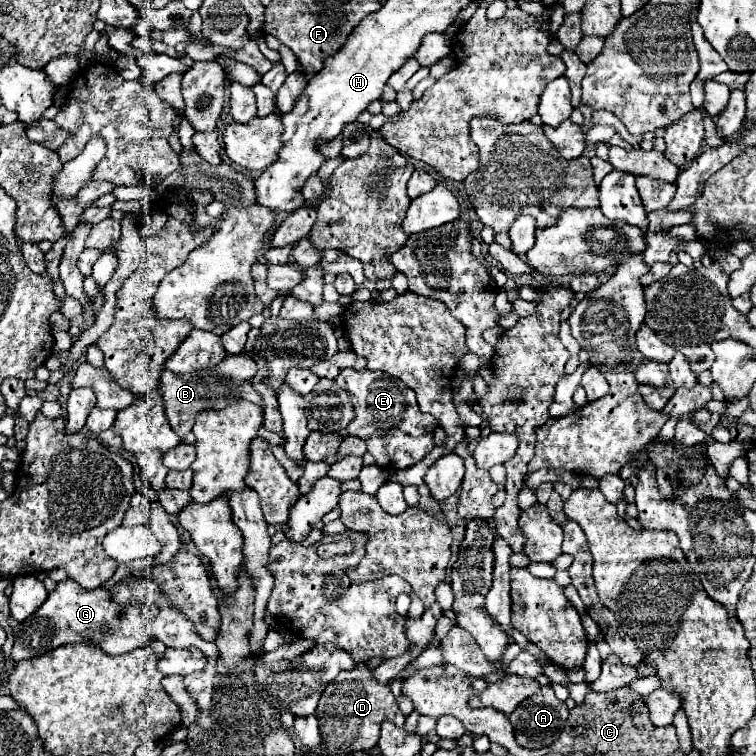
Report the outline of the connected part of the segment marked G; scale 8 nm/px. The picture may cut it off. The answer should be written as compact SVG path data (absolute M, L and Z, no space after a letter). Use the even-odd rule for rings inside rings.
M64 580L58 584L54 592L50 592L48 600L22 624L14 648L12 658L14 662L42 656L58 646L86 642L92 646L102 648L106 654L124 654L138 646L148 644L152 638L150 622L154 618L154 606L140 606L140 608L126 608L110 600L110 592L104 588L86 590L80 588L74 580Z

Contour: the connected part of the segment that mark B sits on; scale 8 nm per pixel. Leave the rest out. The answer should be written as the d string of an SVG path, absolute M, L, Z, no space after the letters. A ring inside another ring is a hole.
M228 354L224 362L208 370L196 370L196 374L172 374L170 370L164 370L160 378L160 392L164 396L166 416L170 420L172 430L184 436L186 432L192 430L194 416L200 410L224 410L224 406L242 400L240 386L244 382L250 382L256 372L258 372L256 362L248 354L236 354L236 356Z

